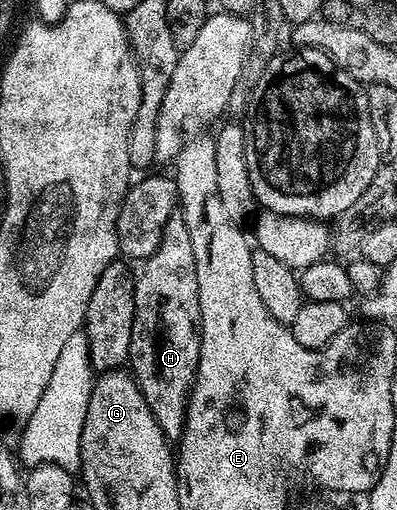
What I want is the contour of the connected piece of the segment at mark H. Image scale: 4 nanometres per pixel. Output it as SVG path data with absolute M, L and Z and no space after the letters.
M175 212L168 224L164 224L164 232L160 236L156 252L152 252L152 256L145 259L141 266L142 275L138 274L134 283L135 319L132 320L128 370L134 375L152 416L156 416L156 424L160 424L167 438L178 440L182 437L182 429L186 423L186 399L194 386L202 339L196 256L192 256L192 236L188 236L188 224L184 224L181 213Z

